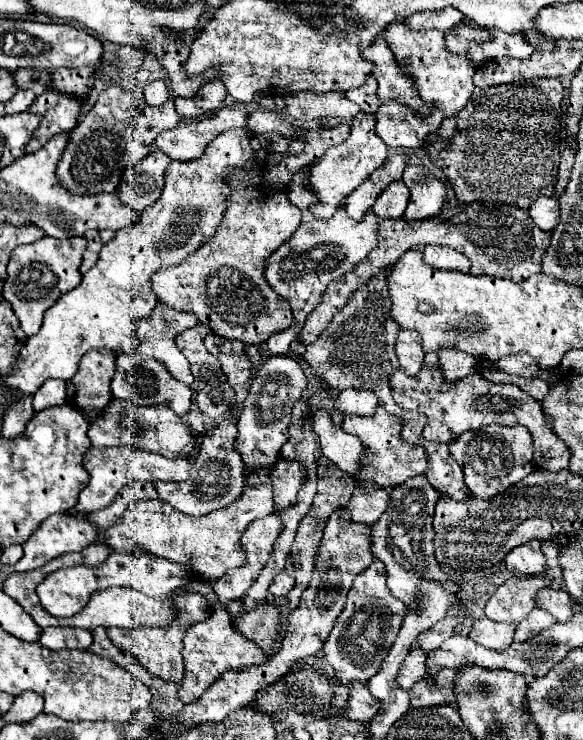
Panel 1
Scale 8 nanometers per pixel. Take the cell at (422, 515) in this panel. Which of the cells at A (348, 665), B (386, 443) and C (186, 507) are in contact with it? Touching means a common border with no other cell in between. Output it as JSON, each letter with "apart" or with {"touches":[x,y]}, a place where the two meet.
{"A":{"touches":[387,584]},"B":{"touches":[405,480]},"C":"apart"}

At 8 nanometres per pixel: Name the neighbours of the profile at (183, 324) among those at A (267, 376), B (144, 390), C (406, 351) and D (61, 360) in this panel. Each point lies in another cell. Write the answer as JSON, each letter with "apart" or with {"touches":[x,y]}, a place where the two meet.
{"A":"apart","B":{"touches":[165,367]},"C":"apart","D":{"touches":[138,323]}}

